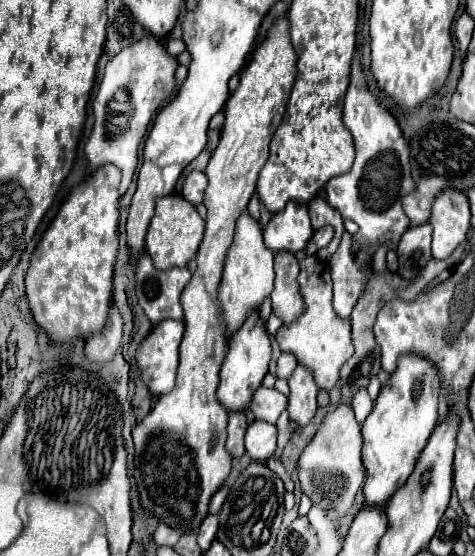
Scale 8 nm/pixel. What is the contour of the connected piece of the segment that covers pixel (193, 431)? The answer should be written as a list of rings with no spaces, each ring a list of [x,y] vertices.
[[[279,18],[265,42],[255,50],[249,66],[241,72],[239,88],[225,104],[225,126],[205,174],[209,186],[203,204],[207,206],[205,236],[197,252],[197,270],[181,294],[185,310],[185,336],[177,368],[177,384],[161,396],[153,410],[133,428],[135,480],[141,506],[163,524],[189,534],[197,532],[209,514],[211,496],[223,486],[231,472],[231,454],[225,450],[229,412],[215,396],[219,370],[227,354],[225,326],[219,318],[217,286],[225,254],[233,242],[235,222],[247,210],[255,192],[259,172],[267,162],[269,142],[287,108],[295,80],[297,56],[289,38],[287,18]]]

